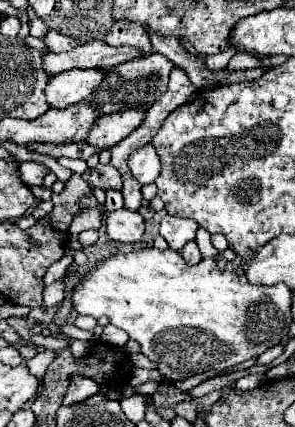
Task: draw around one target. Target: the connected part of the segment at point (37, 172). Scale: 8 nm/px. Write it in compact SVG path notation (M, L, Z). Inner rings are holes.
M22 163L20 179L22 179L24 185L34 187L34 185L42 185L42 179L44 179L46 173L48 173L48 169L40 163Z

